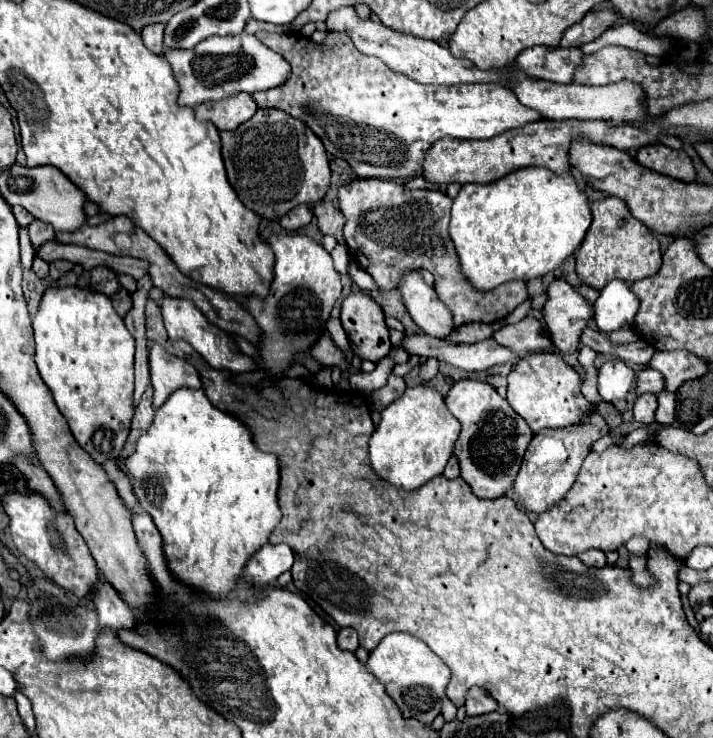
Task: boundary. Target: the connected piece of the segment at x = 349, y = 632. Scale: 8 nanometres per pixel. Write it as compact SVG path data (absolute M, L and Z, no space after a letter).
M340 628L338 630L338 646L348 652L356 652L358 648L358 634L352 628Z

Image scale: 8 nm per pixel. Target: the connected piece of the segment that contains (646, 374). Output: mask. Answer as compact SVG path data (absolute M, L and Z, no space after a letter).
M646 368L638 374L636 378L636 396L642 396L642 394L658 394L664 386L664 380L662 380L662 374L652 370L652 368Z

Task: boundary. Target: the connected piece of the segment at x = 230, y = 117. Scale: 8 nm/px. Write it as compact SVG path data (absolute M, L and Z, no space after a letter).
M234 94L220 102L204 102L194 108L198 120L212 122L218 130L236 130L242 122L256 114L258 106L250 94Z

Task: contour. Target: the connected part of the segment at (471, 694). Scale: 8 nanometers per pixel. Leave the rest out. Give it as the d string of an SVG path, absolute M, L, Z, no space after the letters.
M472 686L472 690L466 692L466 712L468 716L480 716L480 714L488 714L498 710L498 704L488 696L488 692L484 688Z

